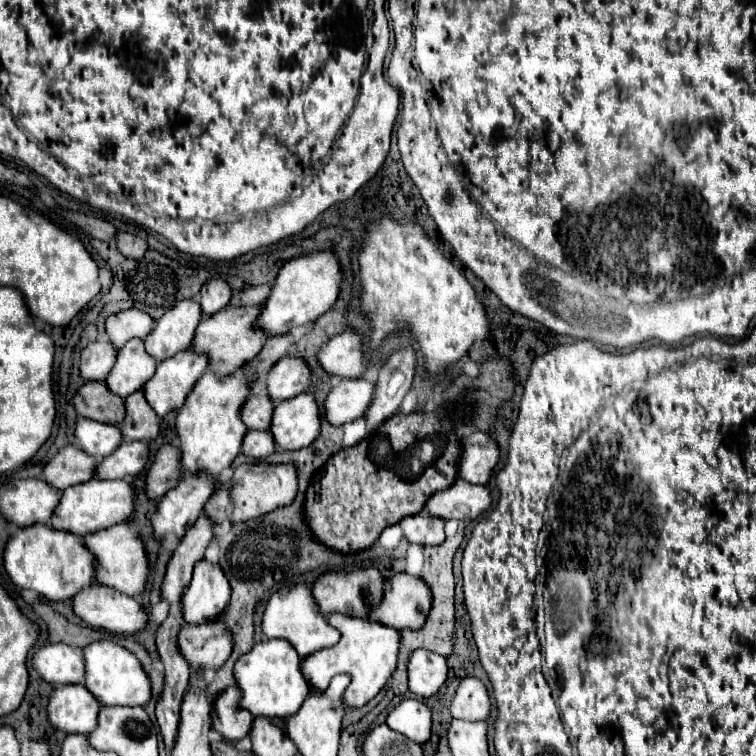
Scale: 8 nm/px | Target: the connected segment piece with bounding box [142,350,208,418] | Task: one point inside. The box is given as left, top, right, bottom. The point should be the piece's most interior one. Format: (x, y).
(174, 377)

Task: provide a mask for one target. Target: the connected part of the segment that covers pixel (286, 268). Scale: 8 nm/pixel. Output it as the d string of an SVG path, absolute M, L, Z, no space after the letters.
M330 250L288 260L280 268L272 284L272 290L264 302L264 308L254 322L254 328L264 332L266 336L286 336L290 334L292 328L298 328L306 322L314 322L336 302L340 282L342 282L342 268L338 264L336 254Z

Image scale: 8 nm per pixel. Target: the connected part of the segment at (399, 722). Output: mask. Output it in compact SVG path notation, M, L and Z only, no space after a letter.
M416 698L402 700L396 708L390 710L386 724L390 726L390 730L408 736L408 740L424 744L430 738L432 712L424 702Z

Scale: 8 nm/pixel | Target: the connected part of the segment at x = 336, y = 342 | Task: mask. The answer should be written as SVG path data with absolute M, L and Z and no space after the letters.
M342 332L330 338L320 348L318 362L324 372L340 378L360 378L368 370L362 358L362 340L352 332Z

